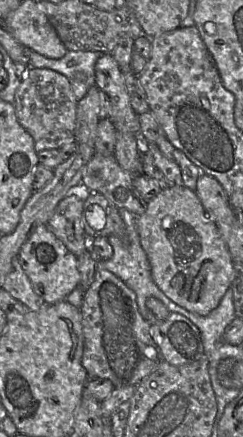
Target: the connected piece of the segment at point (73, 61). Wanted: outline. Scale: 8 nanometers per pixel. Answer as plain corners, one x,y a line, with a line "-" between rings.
29,50
29,67
44,68
64,75
70,82
77,101
95,86
95,64
102,52
67,51
60,59
47,58

